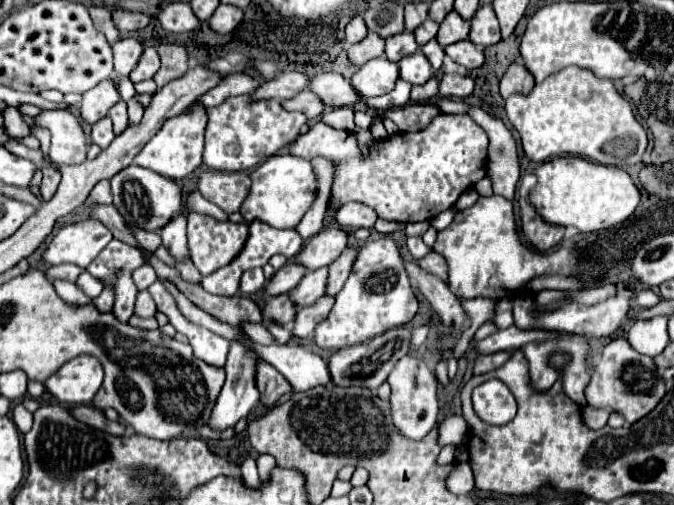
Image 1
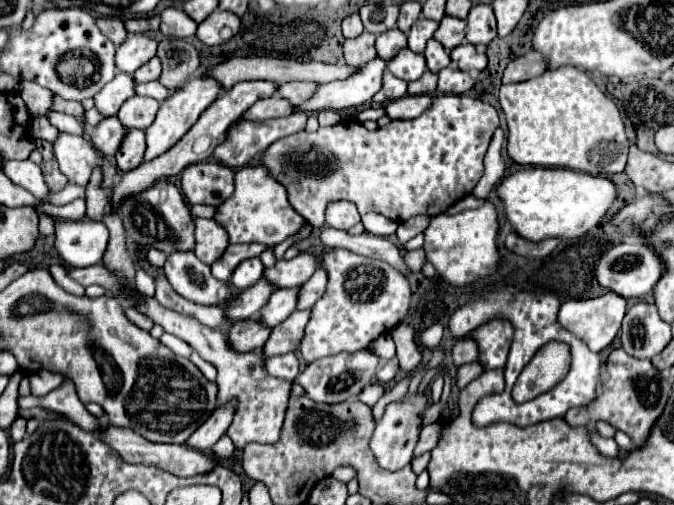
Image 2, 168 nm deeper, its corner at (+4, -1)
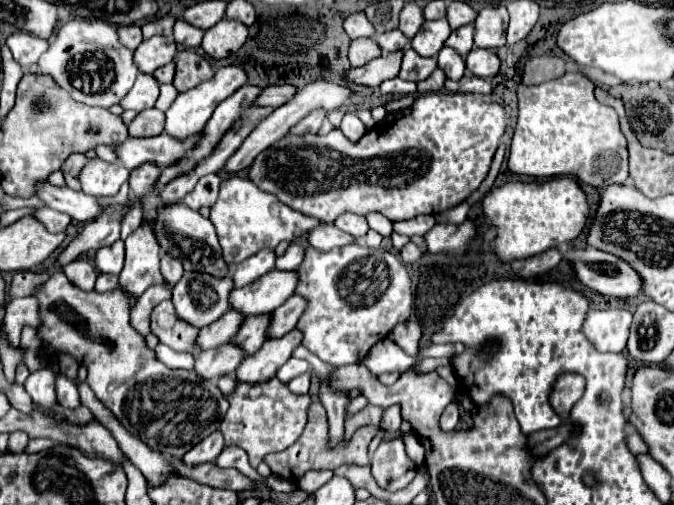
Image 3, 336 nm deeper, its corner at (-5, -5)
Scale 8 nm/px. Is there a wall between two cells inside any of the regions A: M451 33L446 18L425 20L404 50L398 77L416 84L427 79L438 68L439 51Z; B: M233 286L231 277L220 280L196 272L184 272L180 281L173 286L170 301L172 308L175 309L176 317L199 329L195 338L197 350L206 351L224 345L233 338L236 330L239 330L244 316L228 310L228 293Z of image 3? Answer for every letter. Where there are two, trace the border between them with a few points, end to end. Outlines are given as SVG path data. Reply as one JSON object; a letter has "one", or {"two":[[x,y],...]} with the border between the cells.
{"A":{"two":[[409,47],[423,56],[437,56]]},"B":{"two":[[228,310],[218,319],[199,329]]}}

